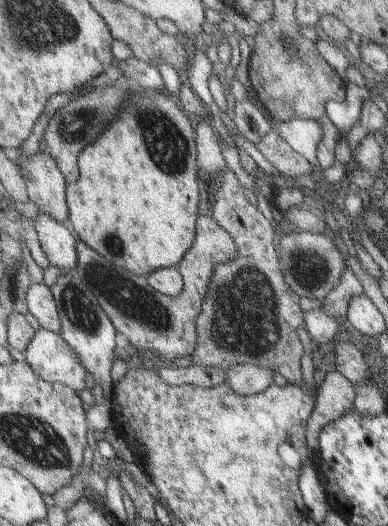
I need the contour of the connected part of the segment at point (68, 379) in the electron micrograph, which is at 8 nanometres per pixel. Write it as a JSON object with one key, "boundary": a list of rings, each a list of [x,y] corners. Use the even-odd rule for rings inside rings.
{"boundary":[[[41,328],[24,355],[24,361],[45,380],[70,386],[76,391],[88,383],[88,372],[61,332]]]}

